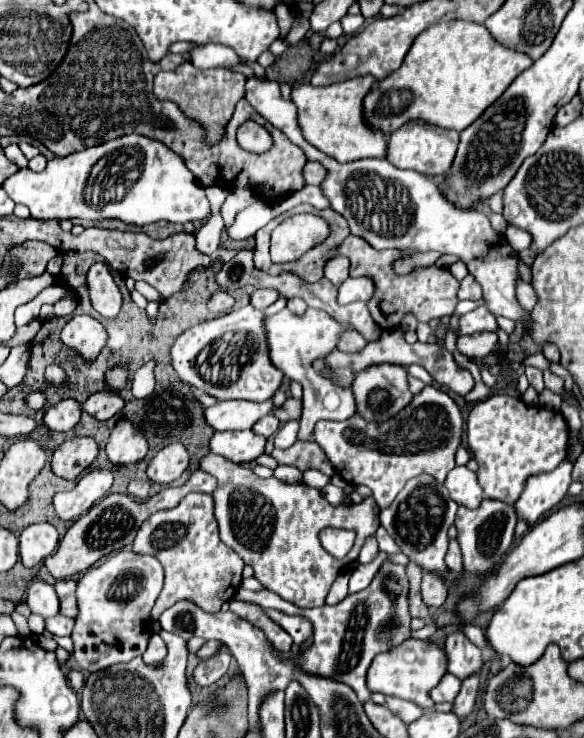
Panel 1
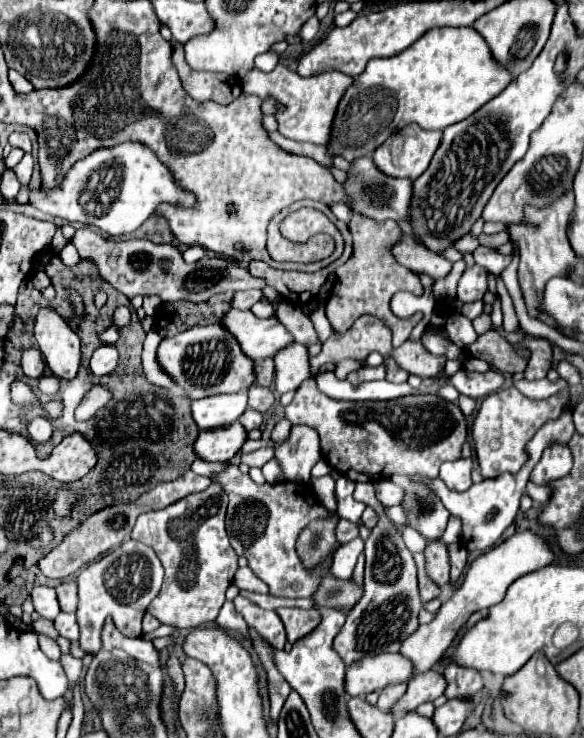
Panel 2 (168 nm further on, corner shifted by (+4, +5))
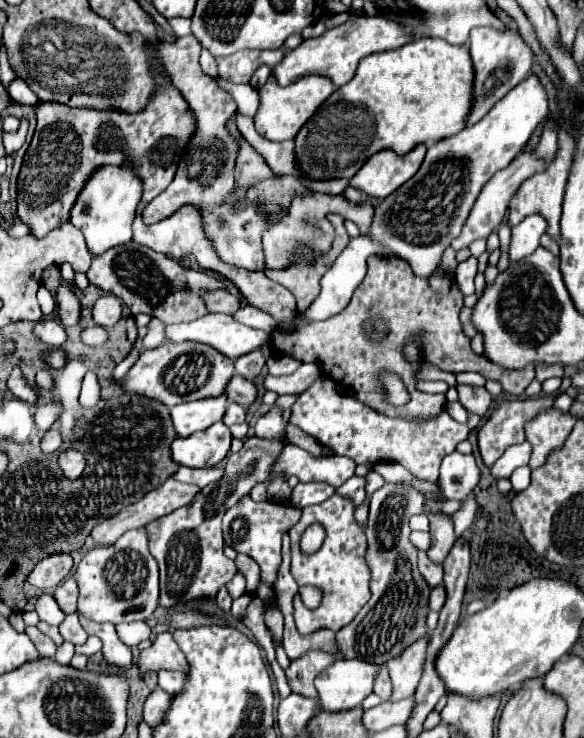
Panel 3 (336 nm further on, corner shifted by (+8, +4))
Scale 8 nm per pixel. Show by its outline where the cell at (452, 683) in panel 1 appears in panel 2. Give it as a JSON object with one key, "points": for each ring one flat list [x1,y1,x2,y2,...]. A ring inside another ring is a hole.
{"points":[[434,669,428,673,422,673,422,675,414,675,408,681,408,691,404,693,402,701,398,701,398,705,394,707,394,715,416,711,418,705,440,697,444,693,444,689,446,689,446,679,440,673,436,673]]}

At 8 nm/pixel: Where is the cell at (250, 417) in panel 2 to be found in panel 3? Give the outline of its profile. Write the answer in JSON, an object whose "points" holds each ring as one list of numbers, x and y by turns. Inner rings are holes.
{"points":[[230,404,226,414,224,414,224,420,222,420,226,426,234,426,234,424,242,424,246,422,246,410,238,404]]}

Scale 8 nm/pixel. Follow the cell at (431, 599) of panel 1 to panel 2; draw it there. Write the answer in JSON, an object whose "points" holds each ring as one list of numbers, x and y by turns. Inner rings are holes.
{"points":[[442,539,438,541,430,541,426,551,426,571,428,577,438,585,444,587,448,583,448,575,450,575,450,563,448,563,448,553,446,553,446,543]]}

